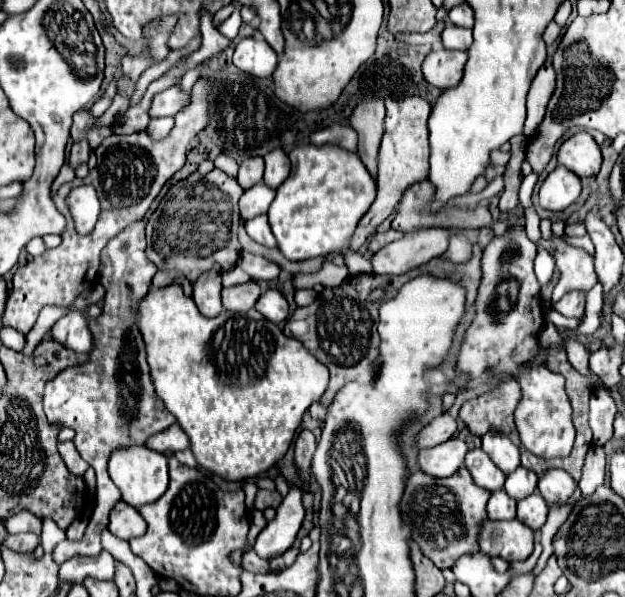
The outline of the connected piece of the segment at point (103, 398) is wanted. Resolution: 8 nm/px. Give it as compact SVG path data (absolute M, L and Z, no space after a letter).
M144 219L130 223L130 227L126 227L122 233L118 233L114 239L110 239L110 243L102 249L102 257L100 257L102 263L100 263L98 281L106 287L106 297L104 297L104 305L102 305L102 313L96 319L86 317L88 329L92 331L92 339L94 339L92 349L88 353L88 359L82 365L66 367L52 381L48 381L46 387L44 387L44 413L46 413L48 421L50 423L62 423L62 427L72 427L76 431L74 445L76 445L78 453L82 455L82 459L96 471L96 505L94 505L94 513L90 517L90 523L84 531L84 539L80 539L80 541L64 539L62 543L58 543L54 547L54 561L58 565L62 565L64 561L68 561L72 557L72 549L78 549L78 555L96 555L98 551L102 551L100 531L104 527L108 527L108 513L110 513L112 505L116 501L120 501L120 491L112 483L112 479L108 475L108 469L106 469L110 453L116 447L144 445L150 435L154 435L158 431L164 431L166 427L176 423L176 417L164 407L164 403L160 401L160 397L154 391L154 383L152 383L148 363L146 363L144 343L142 343L140 331L134 323L136 305L148 293L150 281L158 271L156 265L144 253L144 249L146 249L144 227L146 227Z

